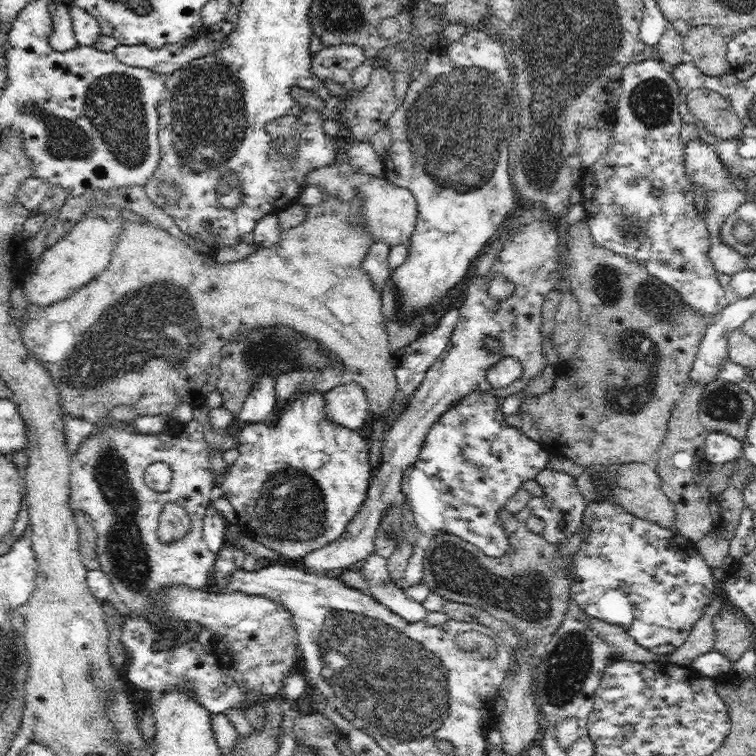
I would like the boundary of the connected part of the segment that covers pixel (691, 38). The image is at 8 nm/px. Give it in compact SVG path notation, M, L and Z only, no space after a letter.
M710 25L690 27L683 37L683 45L687 59L691 60L704 74L708 76L722 76L733 73L732 65L727 59L727 41L730 37L724 35L719 28Z

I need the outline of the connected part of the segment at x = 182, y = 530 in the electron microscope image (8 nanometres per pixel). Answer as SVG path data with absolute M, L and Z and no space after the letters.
M167 502L162 508L157 528L158 539L162 543L180 540L190 528L188 513L176 502Z

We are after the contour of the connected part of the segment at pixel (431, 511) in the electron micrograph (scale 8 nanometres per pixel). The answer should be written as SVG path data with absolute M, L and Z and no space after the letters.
M474 391L452 405L429 428L416 462L408 467L408 470L404 473L403 482L401 483L401 489L405 496L405 504L412 511L415 526L418 527L421 532L429 534L431 537L440 534L440 532L447 532L448 534L458 536L461 539L467 540L469 543L475 544L484 554L491 557L499 557L506 554L507 548L509 547L509 540L506 536L506 531L500 522L499 510L505 508L508 498L515 492L518 492L526 480L534 480L541 470L548 468L550 454L543 450L539 441L531 440L531 438L522 433L520 429L508 425L508 421L506 421L504 417L504 413L502 412L502 399L495 397L486 391Z

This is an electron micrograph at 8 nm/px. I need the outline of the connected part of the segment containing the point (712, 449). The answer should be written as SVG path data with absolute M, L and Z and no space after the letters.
M708 433L705 442L705 457L712 464L732 465L742 456L743 444L726 433Z

